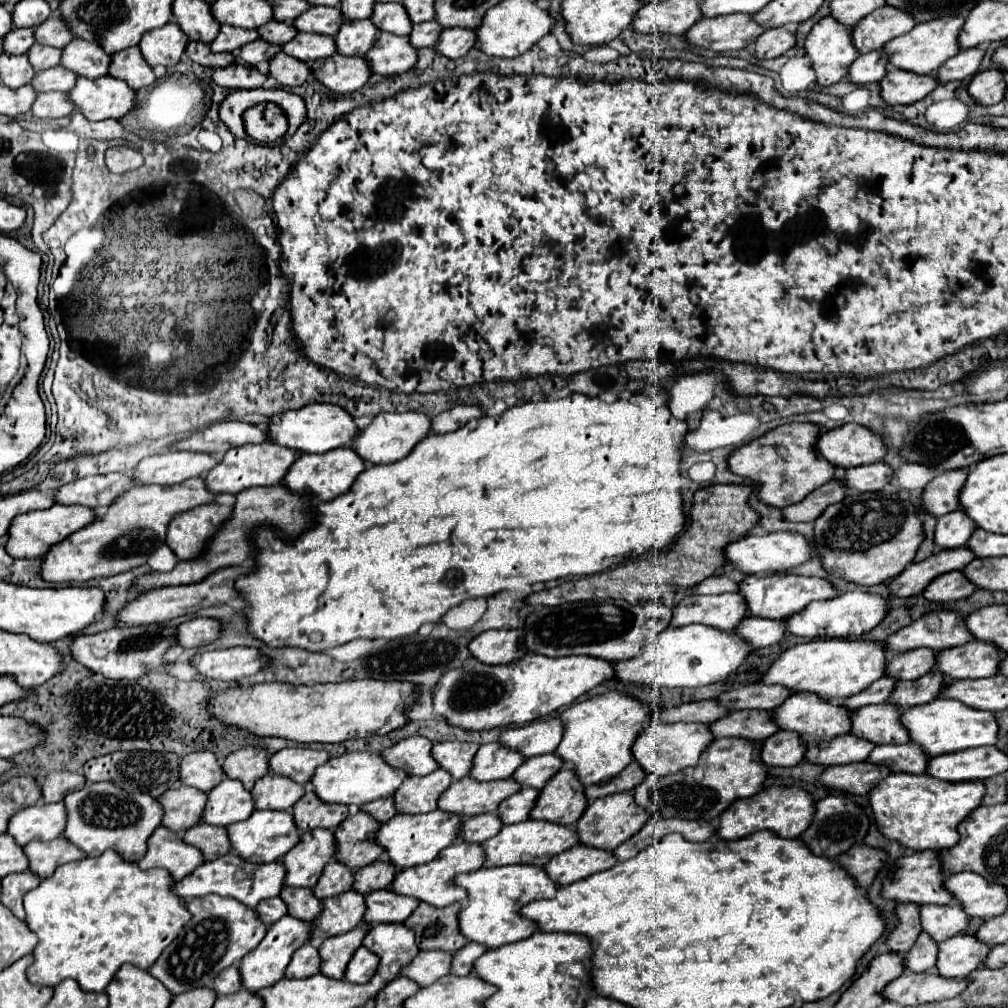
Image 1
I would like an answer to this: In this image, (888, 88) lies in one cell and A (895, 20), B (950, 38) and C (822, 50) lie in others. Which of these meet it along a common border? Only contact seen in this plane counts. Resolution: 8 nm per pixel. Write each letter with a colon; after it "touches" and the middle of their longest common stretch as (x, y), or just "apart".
A: apart
B: touches (911, 70)
C: apart

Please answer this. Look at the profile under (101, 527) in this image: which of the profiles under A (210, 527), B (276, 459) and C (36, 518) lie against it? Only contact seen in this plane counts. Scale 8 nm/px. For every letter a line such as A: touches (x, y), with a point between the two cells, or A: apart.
A: touches (184, 511)
B: touches (206, 487)
C: touches (68, 535)

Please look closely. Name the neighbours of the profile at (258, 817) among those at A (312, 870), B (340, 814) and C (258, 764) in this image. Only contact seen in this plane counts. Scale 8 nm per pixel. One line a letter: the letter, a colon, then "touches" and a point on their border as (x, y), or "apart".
A: touches (293, 846)
B: touches (294, 822)
C: apart

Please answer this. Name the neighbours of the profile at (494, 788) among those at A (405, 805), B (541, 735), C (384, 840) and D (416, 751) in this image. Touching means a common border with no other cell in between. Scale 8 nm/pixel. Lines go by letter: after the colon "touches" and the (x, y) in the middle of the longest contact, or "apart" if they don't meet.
A: touches (442, 793)
B: apart
C: touches (451, 812)
D: apart

